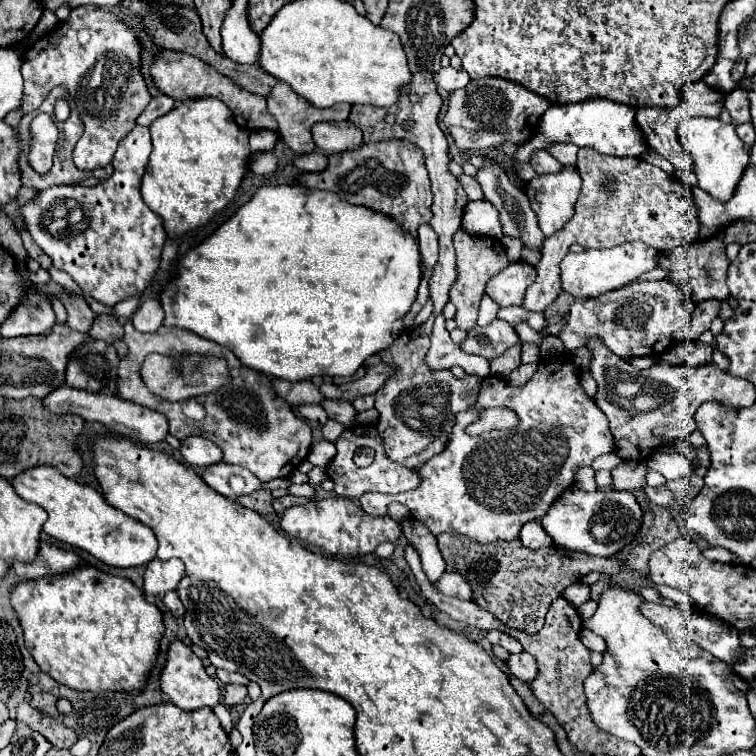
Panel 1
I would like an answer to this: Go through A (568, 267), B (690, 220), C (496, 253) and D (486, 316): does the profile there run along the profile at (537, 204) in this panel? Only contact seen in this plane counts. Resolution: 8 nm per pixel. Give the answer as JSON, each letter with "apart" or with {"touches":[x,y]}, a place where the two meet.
{"A":"apart","B":{"touches":[574,202]},"C":"apart","D":"apart"}

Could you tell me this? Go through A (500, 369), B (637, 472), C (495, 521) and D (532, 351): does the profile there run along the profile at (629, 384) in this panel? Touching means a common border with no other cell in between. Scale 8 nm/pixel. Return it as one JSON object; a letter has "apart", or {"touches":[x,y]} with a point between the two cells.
{"A":"apart","B":{"touches":[632,459]},"C":{"touches":[608,422]},"D":"apart"}

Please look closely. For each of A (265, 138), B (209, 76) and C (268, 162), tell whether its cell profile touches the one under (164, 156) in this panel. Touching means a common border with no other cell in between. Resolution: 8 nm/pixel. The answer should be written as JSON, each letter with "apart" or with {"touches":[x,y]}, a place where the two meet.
{"A":{"touches":[248,143]},"B":{"touches":[224,103]},"C":{"touches":[248,162]}}

